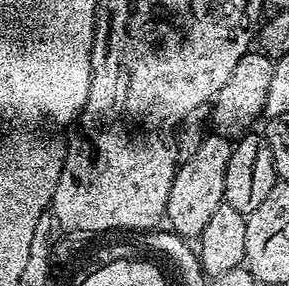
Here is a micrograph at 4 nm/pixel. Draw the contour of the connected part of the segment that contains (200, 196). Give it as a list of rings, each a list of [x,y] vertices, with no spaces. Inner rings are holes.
[[[206,135],[199,150],[179,164],[168,195],[166,217],[169,228],[187,239],[201,238],[202,232],[208,227],[208,219],[212,219],[212,215],[216,215],[218,208],[224,204],[226,172],[232,145],[225,136],[213,136]]]

